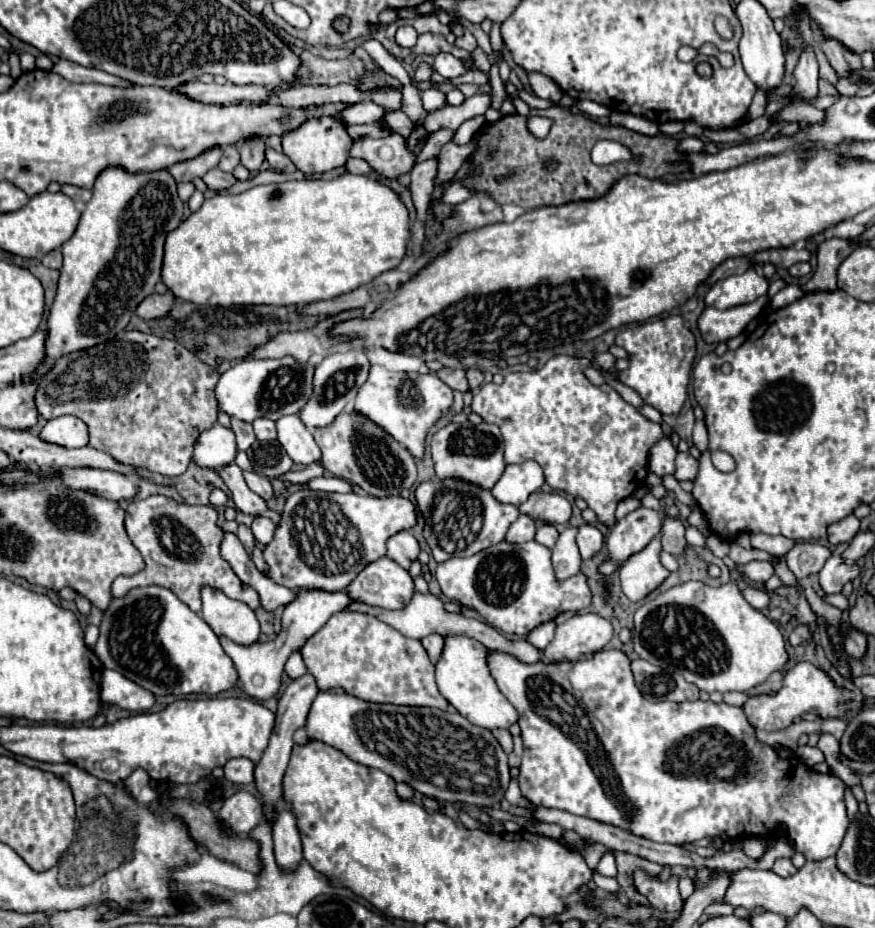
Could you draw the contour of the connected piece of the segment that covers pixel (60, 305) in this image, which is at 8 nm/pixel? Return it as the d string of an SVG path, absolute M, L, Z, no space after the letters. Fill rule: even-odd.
M106 168L96 178L92 198L86 204L76 232L62 244L64 264L60 268L58 290L46 320L48 342L44 342L44 370L52 370L54 362L64 354L92 348L100 342L112 340L130 322L136 306L154 292L160 280L162 248L166 232L182 222L184 204L176 194L176 180L168 170L148 174L128 174L122 168Z

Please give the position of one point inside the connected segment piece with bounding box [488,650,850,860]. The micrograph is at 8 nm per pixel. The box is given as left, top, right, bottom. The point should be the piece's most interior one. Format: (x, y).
(675, 772)

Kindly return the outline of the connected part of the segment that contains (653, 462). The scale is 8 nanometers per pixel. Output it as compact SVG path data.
M666 436L652 446L648 464L650 464L650 472L658 476L672 476L676 472L676 448Z

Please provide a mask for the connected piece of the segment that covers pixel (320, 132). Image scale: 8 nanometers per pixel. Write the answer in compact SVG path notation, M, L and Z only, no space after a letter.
M314 118L304 122L298 130L284 134L282 148L284 148L284 154L304 174L324 174L324 172L342 168L346 164L352 148L352 138L348 136L346 128L340 126L334 118Z

